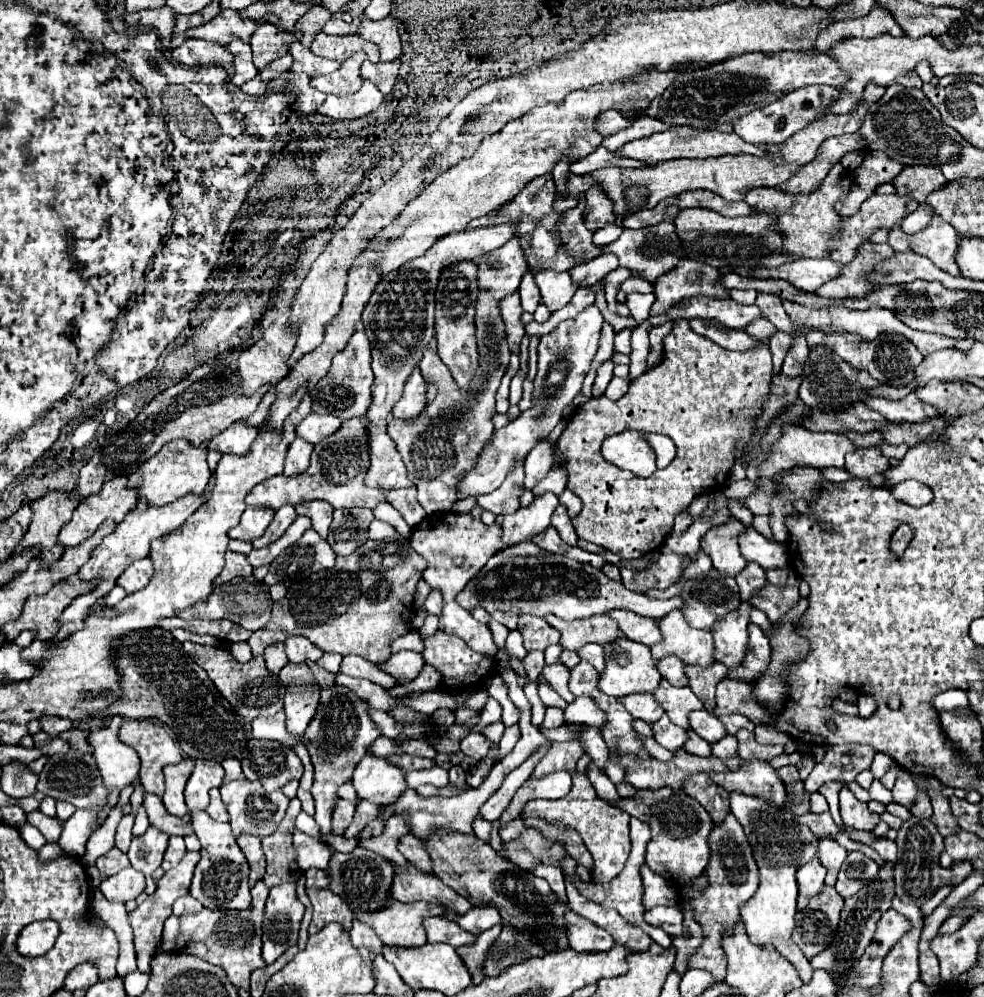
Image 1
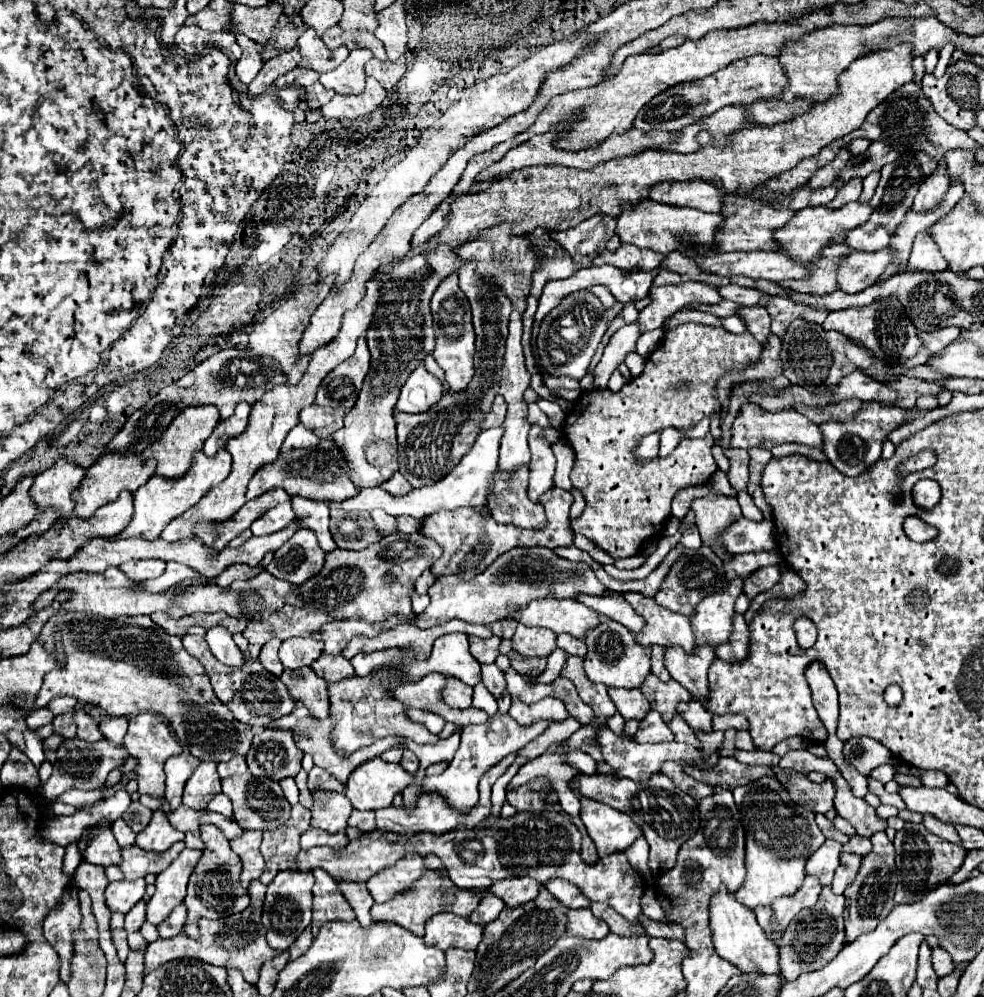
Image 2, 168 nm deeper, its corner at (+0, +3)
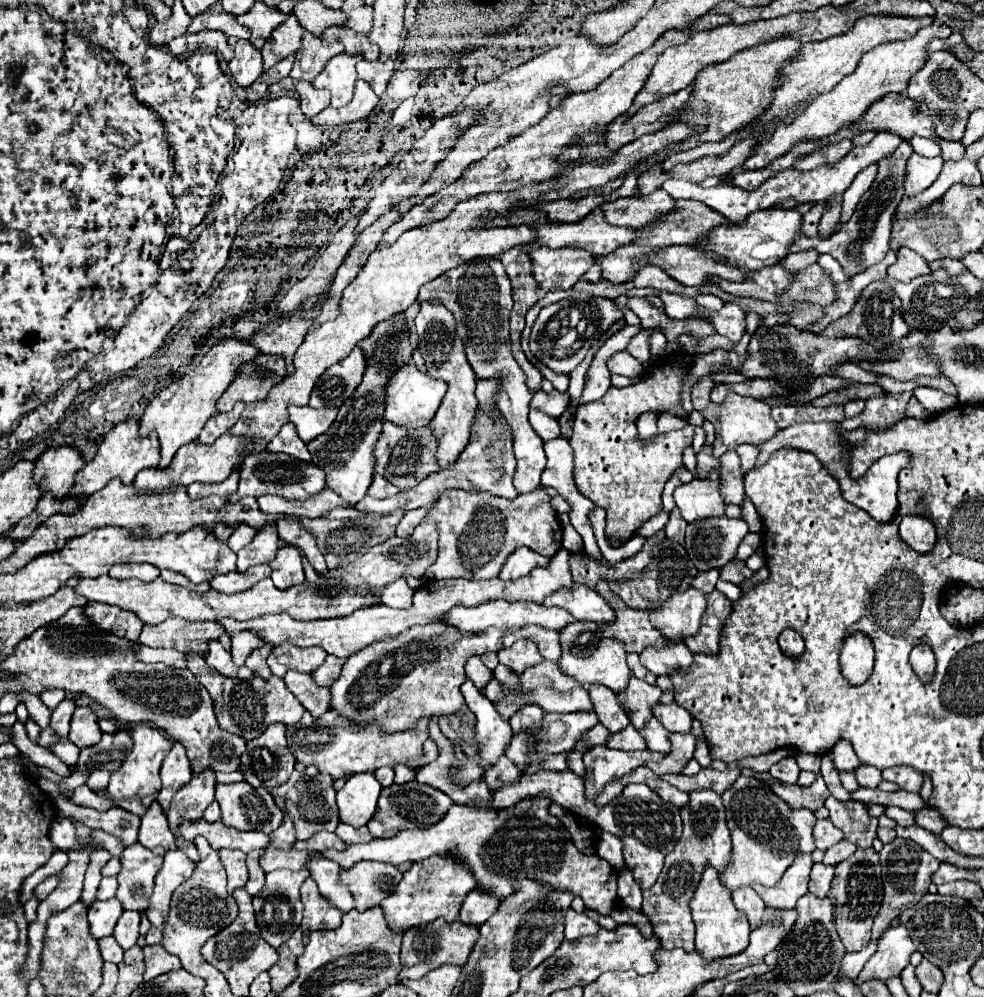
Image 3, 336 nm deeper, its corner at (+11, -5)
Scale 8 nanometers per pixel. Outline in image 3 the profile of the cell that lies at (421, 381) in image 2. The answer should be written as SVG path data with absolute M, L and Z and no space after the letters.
M408 363L396 375L392 375L392 379L388 381L384 419L392 421L396 425L402 425L402 427L424 427L434 419L444 395L446 395L444 381L440 381L440 379L436 381L428 373L418 371L414 363Z

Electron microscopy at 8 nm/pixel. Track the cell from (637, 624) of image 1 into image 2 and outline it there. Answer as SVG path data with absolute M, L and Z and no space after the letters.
M615 593L615 595L597 595L597 597L591 597L591 595L579 595L579 601L583 605L587 605L589 609L597 611L599 615L605 615L621 625L625 625L631 633L639 633L645 625L643 617L637 615L633 611L633 607L623 599L621 593Z

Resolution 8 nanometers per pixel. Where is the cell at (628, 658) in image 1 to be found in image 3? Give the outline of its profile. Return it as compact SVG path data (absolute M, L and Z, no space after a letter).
M574 621L568 627L564 627L564 631L560 631L560 645L562 645L562 659L558 665L566 675L574 677L584 687L600 683L610 687L614 693L620 693L628 685L632 673L626 665L628 653L624 649L624 643L604 637L602 629L594 621Z

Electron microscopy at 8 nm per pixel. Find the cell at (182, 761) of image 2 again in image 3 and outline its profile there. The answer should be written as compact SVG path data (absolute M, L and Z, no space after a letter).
M174 743L172 751L166 755L162 769L160 769L160 779L162 779L162 789L158 793L158 803L160 803L160 807L164 807L164 811L168 811L174 793L184 783L188 783L188 779L192 779L190 761L180 743Z

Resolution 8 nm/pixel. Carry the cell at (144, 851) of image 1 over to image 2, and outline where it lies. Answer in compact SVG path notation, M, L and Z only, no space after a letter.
M155 811L151 823L137 835L137 845L145 851L167 851L175 841L183 841L185 833L175 831L171 823L167 823L167 815L163 811Z

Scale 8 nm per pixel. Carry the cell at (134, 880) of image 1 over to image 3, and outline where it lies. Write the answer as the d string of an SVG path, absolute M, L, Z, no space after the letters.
M114 897L106 901L94 901L88 909L88 923L94 939L100 939L104 935L112 935L116 921L124 913L124 905Z

